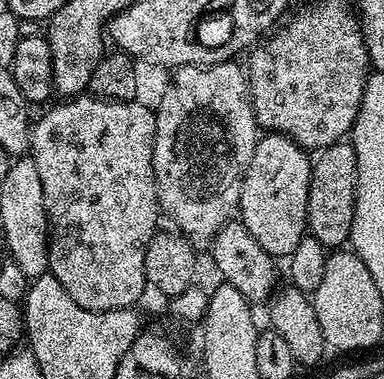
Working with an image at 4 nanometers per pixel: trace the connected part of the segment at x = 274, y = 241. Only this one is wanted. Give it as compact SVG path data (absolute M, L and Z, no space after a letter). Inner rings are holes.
M270 132L258 139L255 154L251 154L251 162L241 183L239 220L255 238L255 242L259 242L259 246L263 246L263 250L267 250L267 254L271 257L289 257L295 246L299 246L302 237L307 234L307 198L312 169L310 153L299 147L290 136Z

